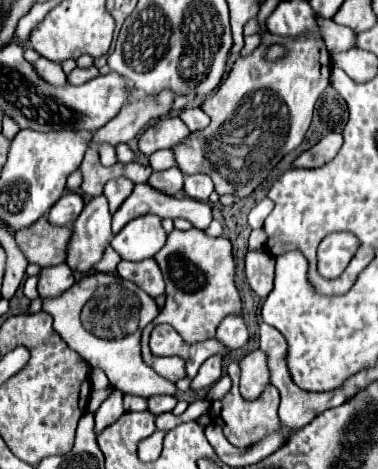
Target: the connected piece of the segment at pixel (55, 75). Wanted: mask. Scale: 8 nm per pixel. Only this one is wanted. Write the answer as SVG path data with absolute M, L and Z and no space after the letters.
M39 57L39 59L33 63L33 67L35 67L35 71L41 75L41 79L49 81L51 85L55 85L55 87L67 85L67 75L63 73L63 69L61 69L59 63L53 63L53 61L49 61L49 59Z

